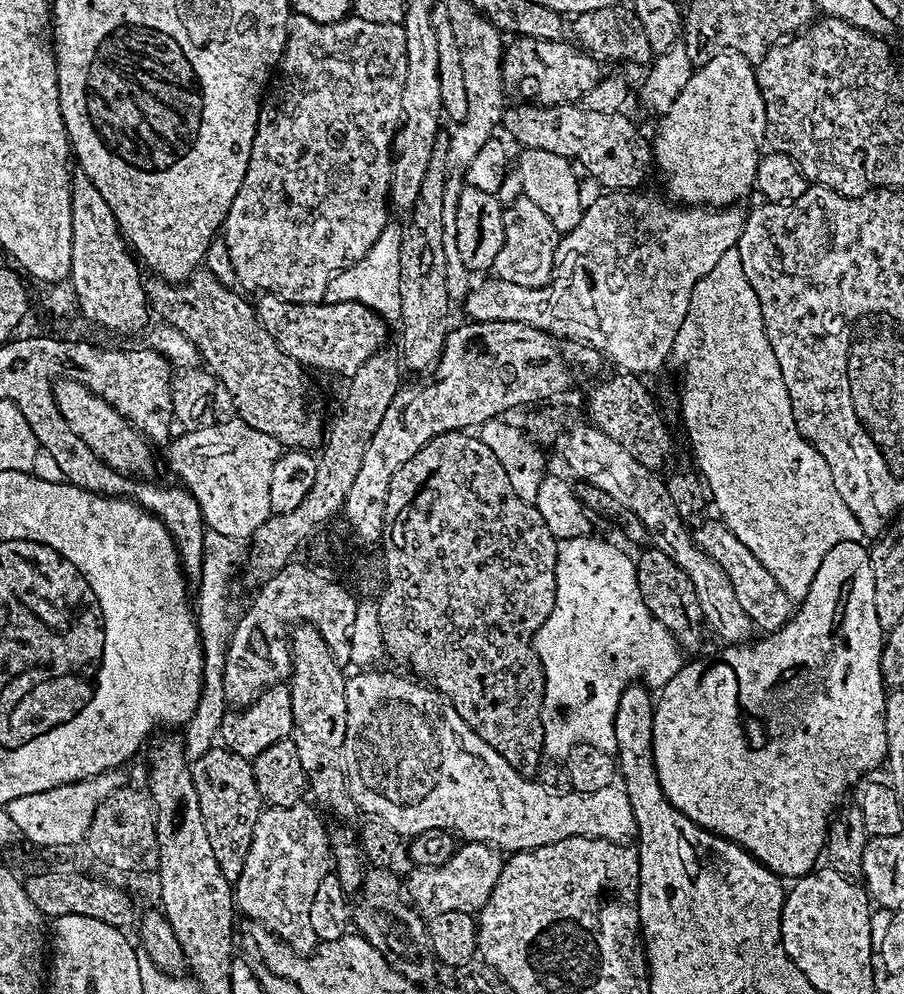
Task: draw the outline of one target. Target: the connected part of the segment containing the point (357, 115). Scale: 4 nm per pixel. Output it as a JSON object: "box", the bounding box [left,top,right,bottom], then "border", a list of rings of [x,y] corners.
{"box":[222,15,406,304],"border":[[[289,15],[288,41],[284,47],[284,57],[278,62],[274,87],[263,97],[260,105],[246,178],[242,178],[242,186],[238,194],[234,194],[234,202],[222,225],[222,239],[230,250],[230,262],[234,262],[236,278],[241,289],[261,288],[261,293],[295,304],[321,303],[332,279],[351,264],[358,263],[374,246],[374,242],[378,242],[384,228],[390,224],[388,212],[392,190],[392,141],[396,138],[396,129],[401,127],[404,114],[402,82],[406,82],[406,34],[403,23],[383,24],[366,22],[359,18],[343,18],[332,24],[323,24],[303,15]]]}

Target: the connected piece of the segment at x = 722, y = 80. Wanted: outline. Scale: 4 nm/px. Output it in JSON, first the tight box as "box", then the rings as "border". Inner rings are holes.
{"box":[654,50,766,206],"border":[[[721,50],[707,57],[704,65],[693,71],[686,90],[670,106],[663,117],[654,140],[654,160],[668,175],[668,192],[673,201],[684,206],[732,206],[749,191],[756,182],[756,167],[765,143],[766,114],[760,87],[756,81],[753,61],[746,59],[739,50]]]}

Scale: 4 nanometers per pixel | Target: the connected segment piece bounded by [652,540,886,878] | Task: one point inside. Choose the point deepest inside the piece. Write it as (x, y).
(759, 749)

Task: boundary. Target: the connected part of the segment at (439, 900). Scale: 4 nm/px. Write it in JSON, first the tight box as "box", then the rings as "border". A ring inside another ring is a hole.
{"box":[407,840,504,918],"border":[[[477,840],[461,843],[444,864],[421,864],[407,873],[407,899],[424,918],[447,914],[449,910],[478,914],[486,906],[490,894],[494,894],[494,886],[498,886],[504,861],[501,849],[491,844],[483,844]]]}

